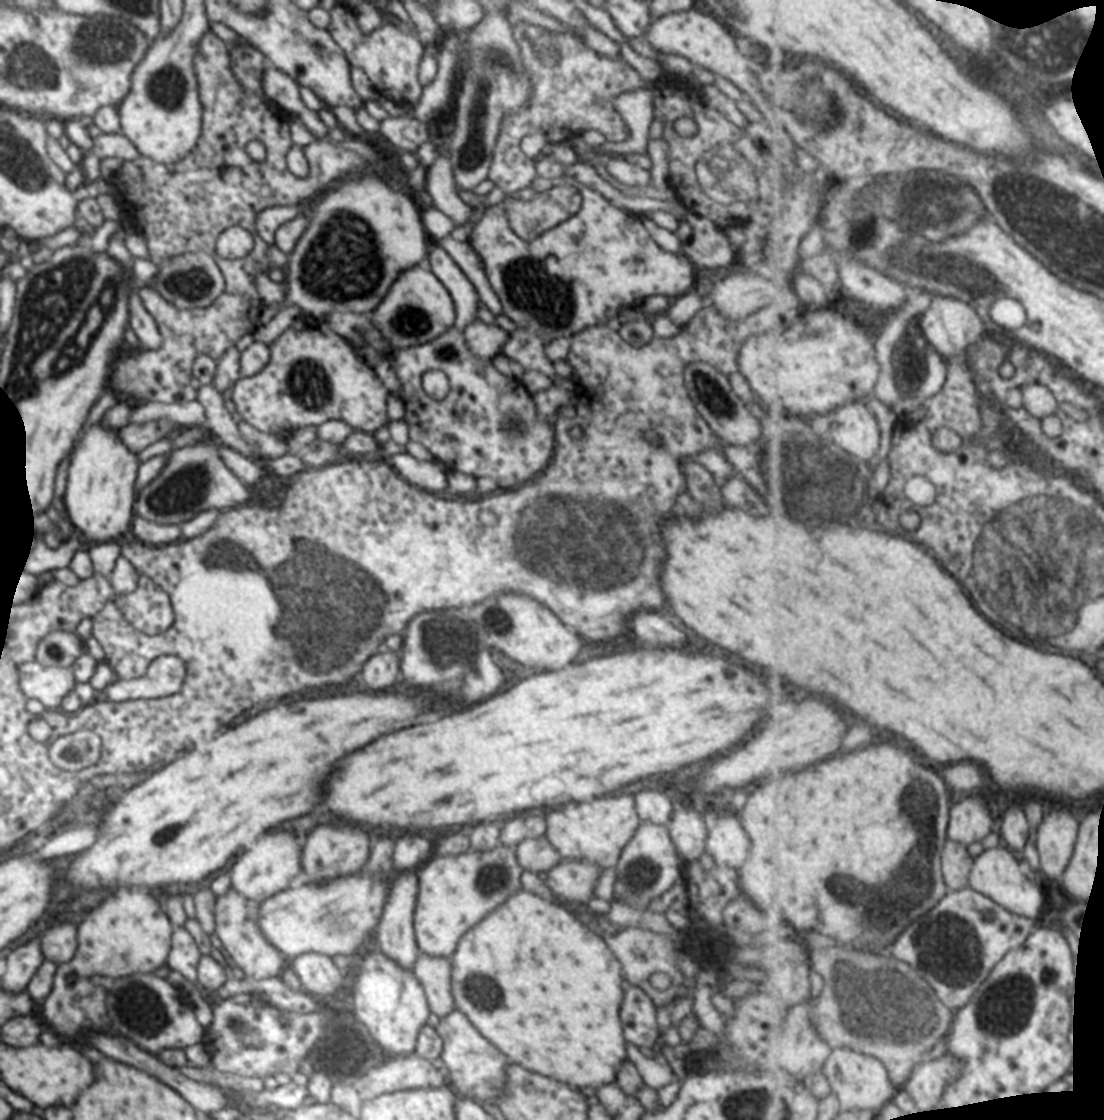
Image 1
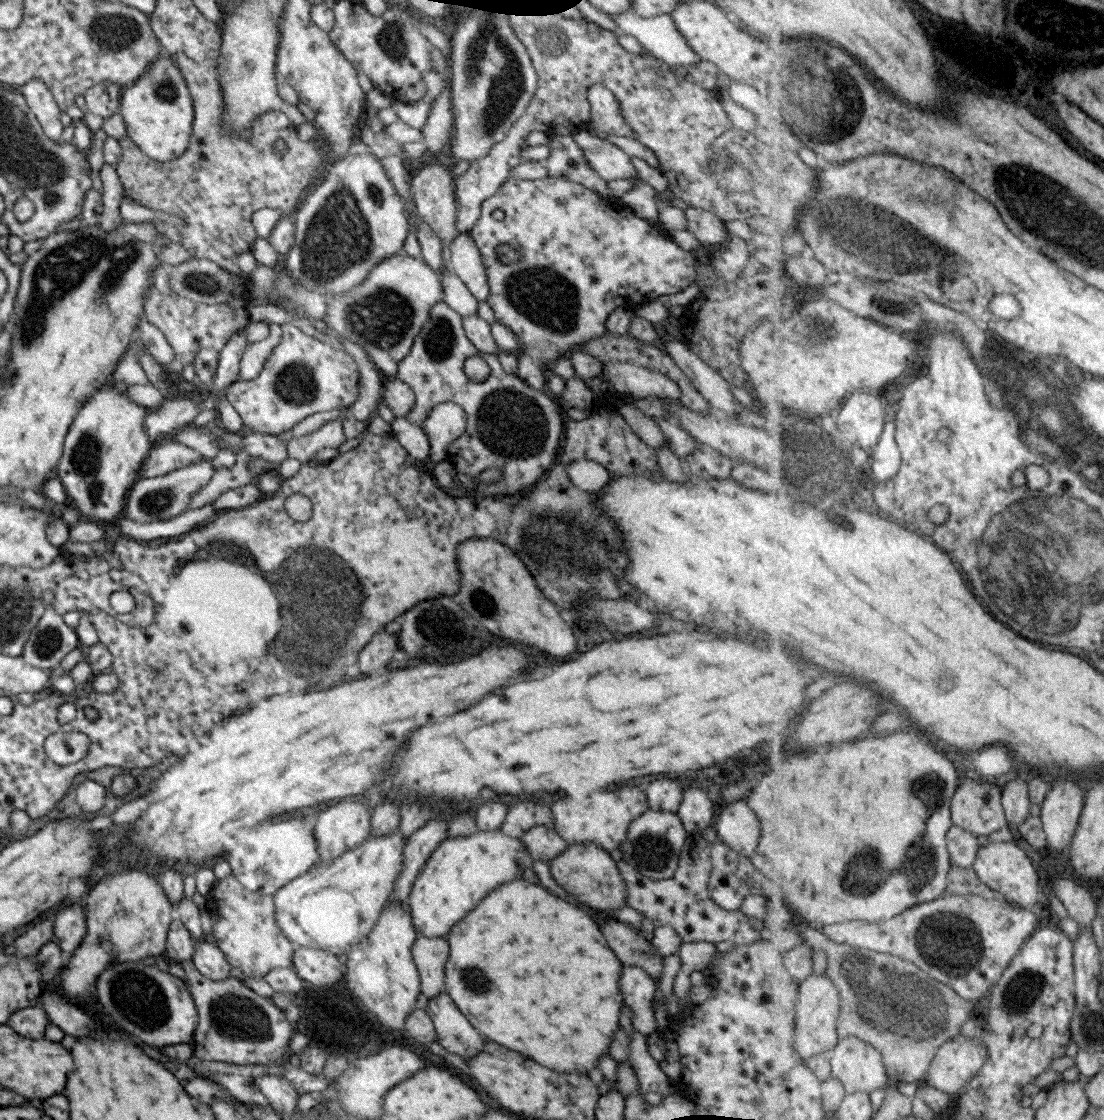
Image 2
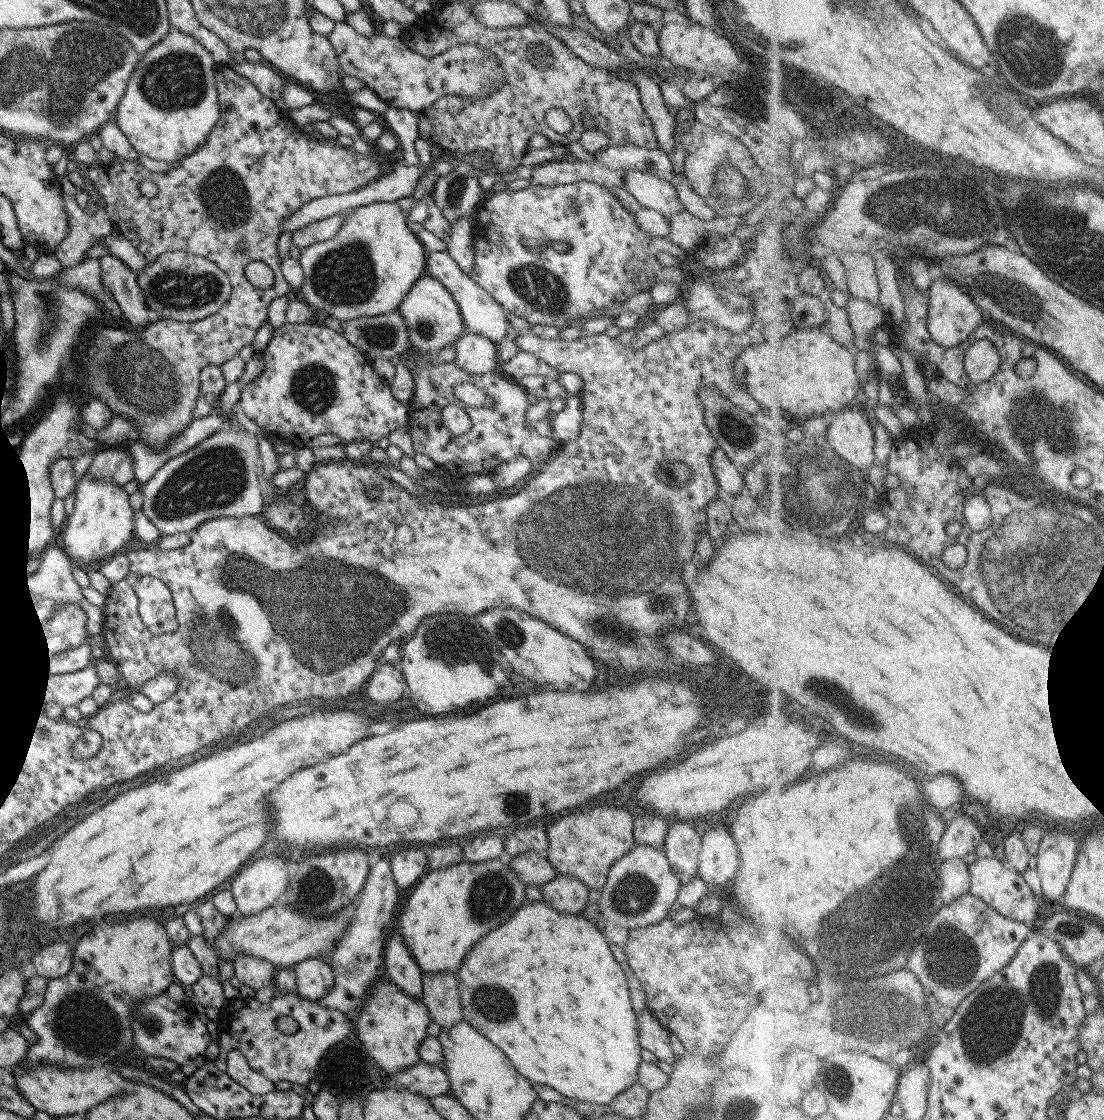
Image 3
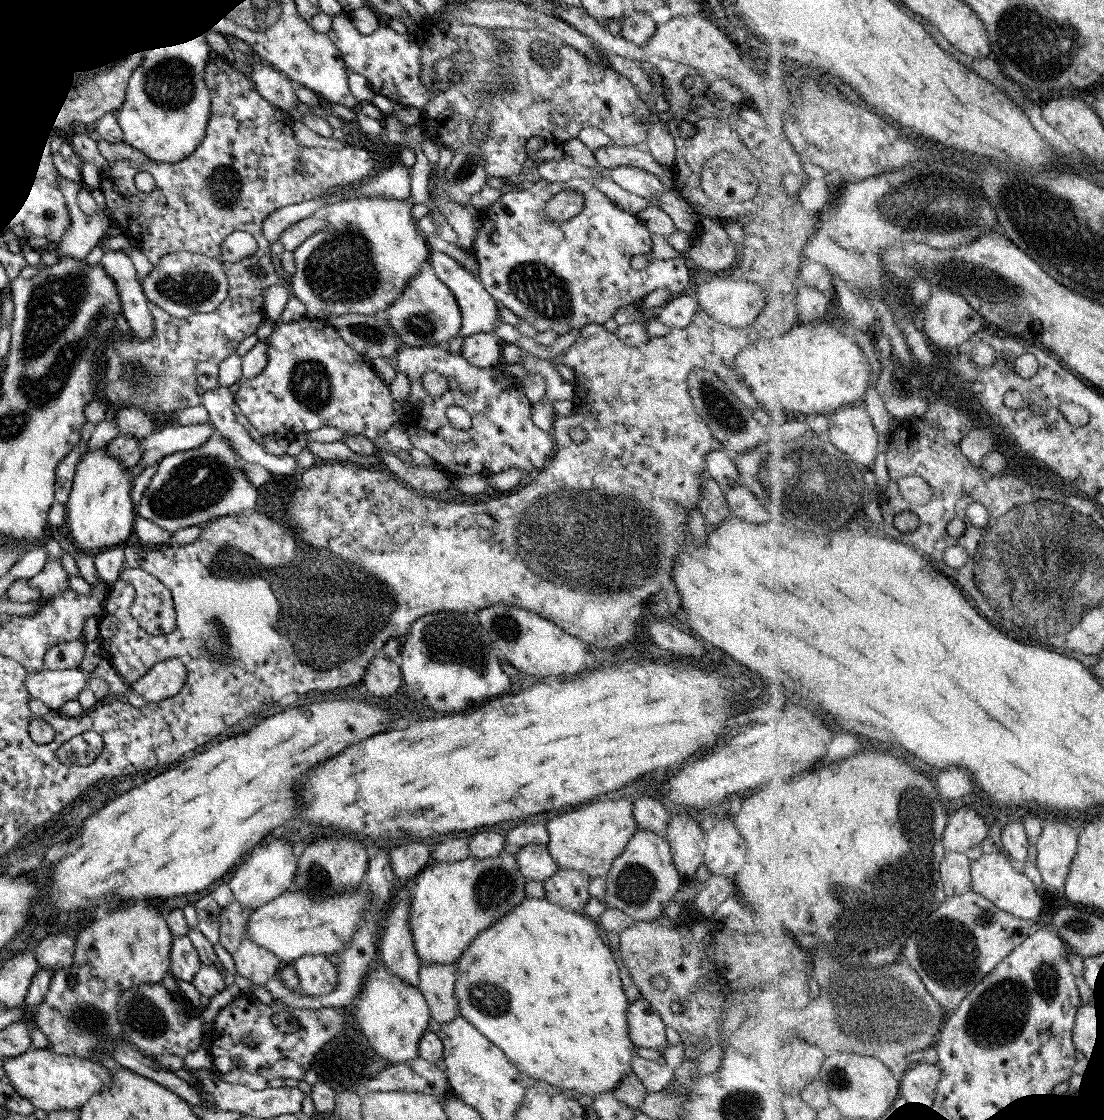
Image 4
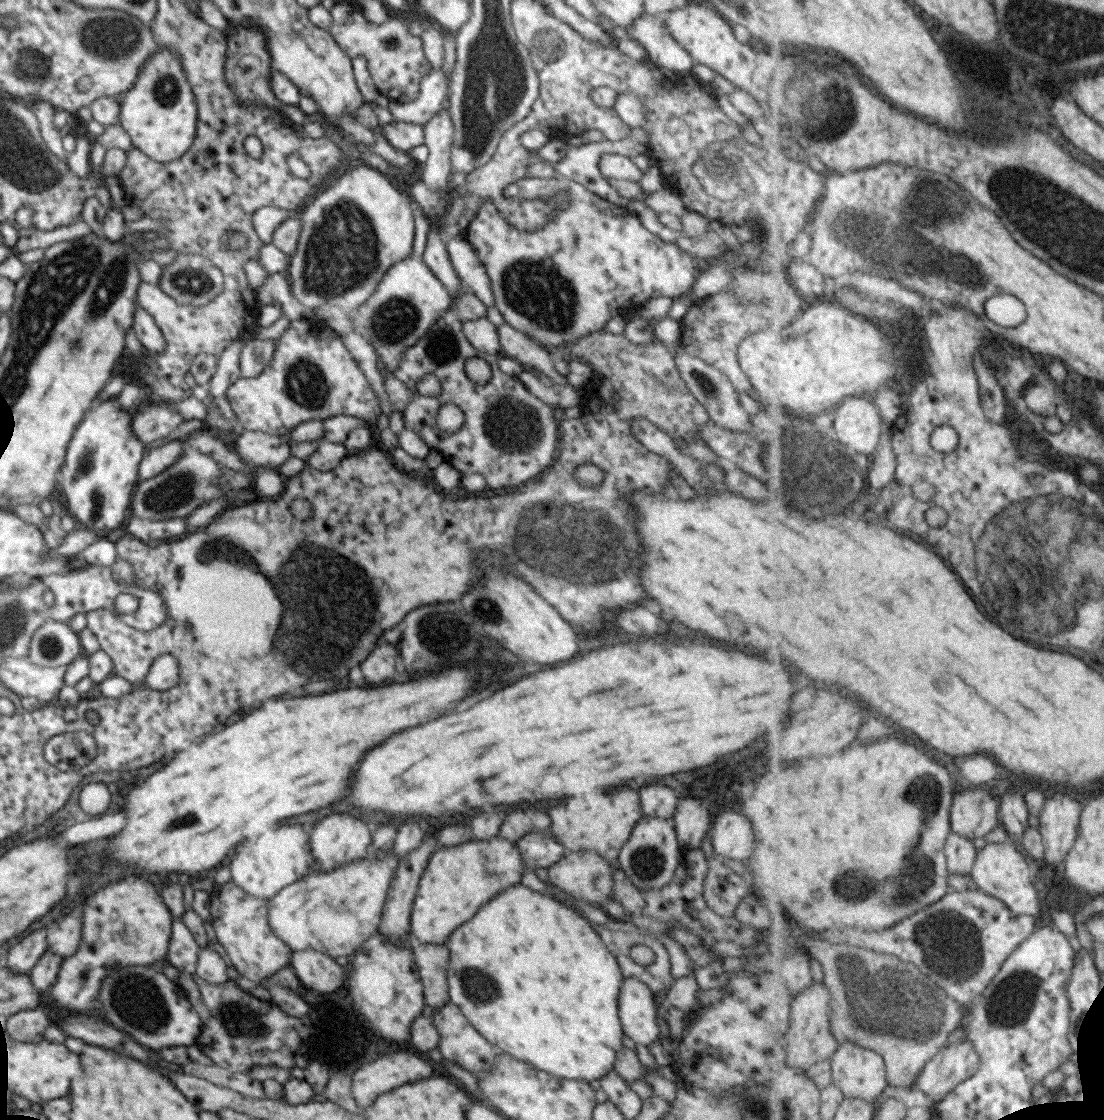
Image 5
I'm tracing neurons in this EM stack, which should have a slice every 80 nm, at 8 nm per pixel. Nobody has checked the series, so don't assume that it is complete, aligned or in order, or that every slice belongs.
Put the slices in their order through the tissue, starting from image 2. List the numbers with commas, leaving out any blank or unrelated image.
2, 5, 1, 4, 3

